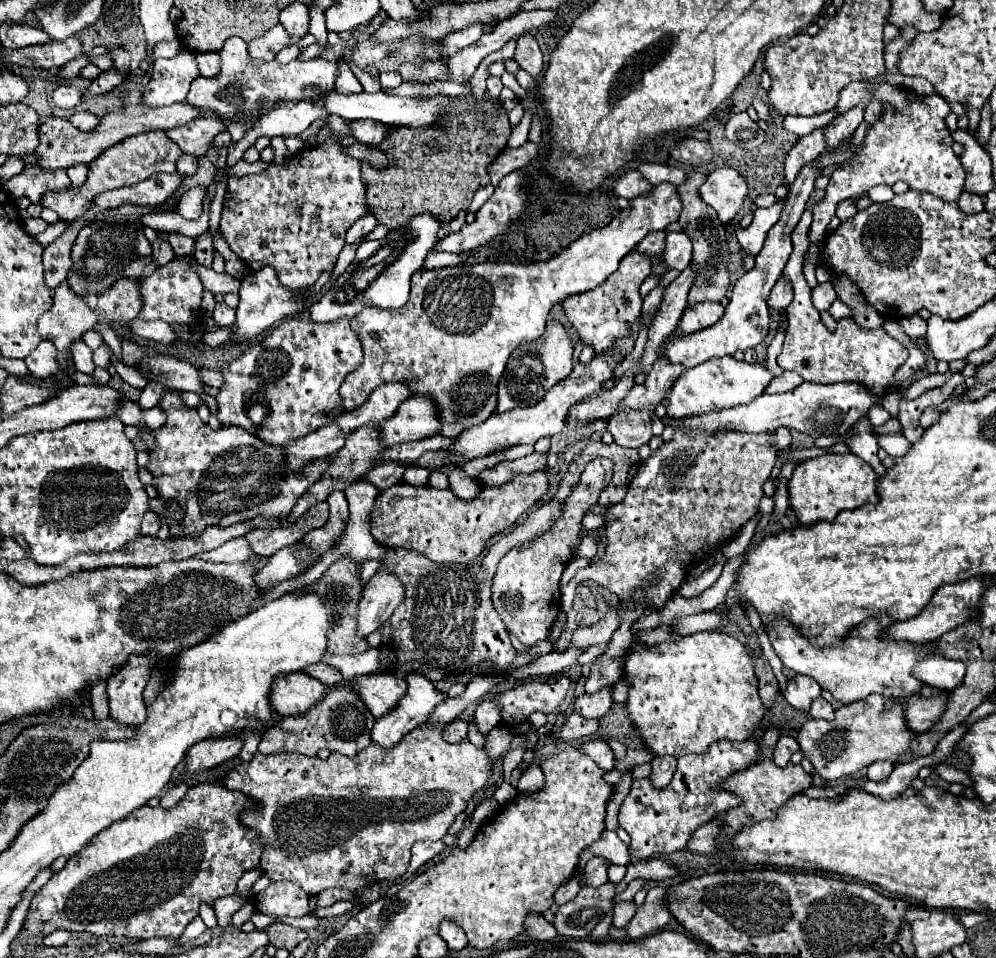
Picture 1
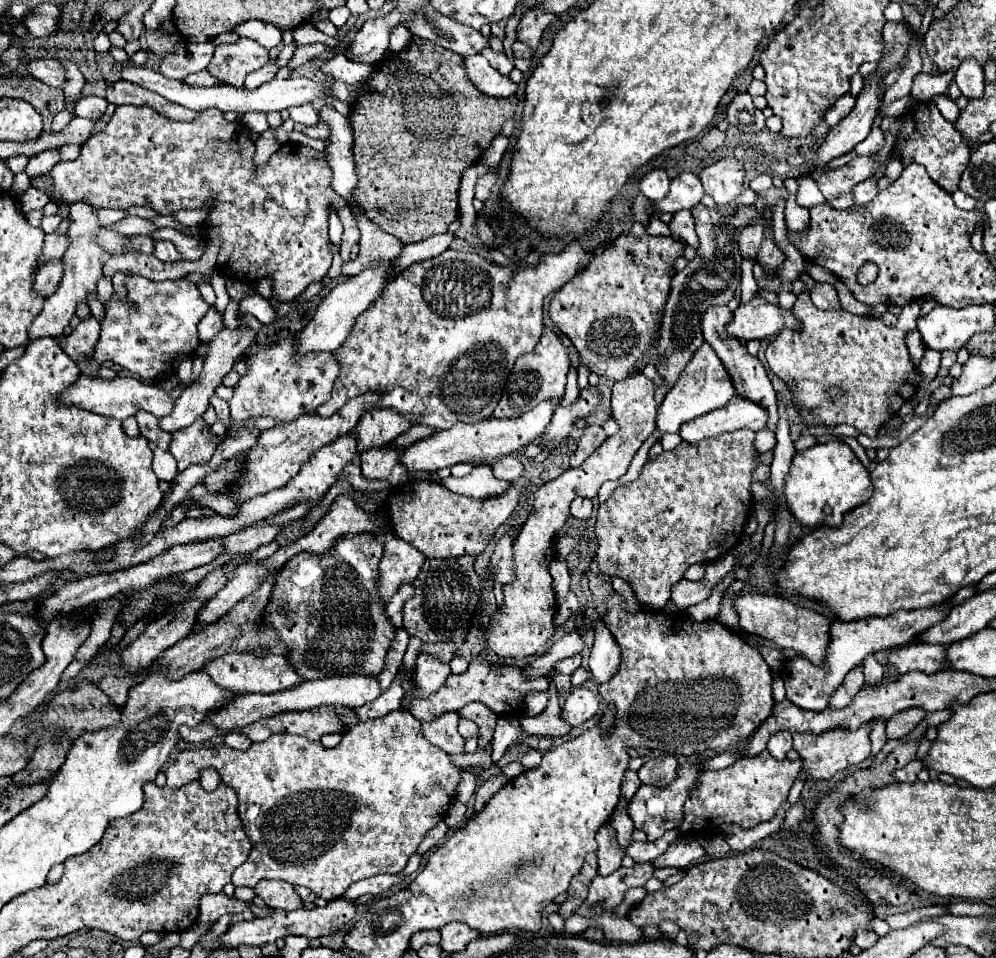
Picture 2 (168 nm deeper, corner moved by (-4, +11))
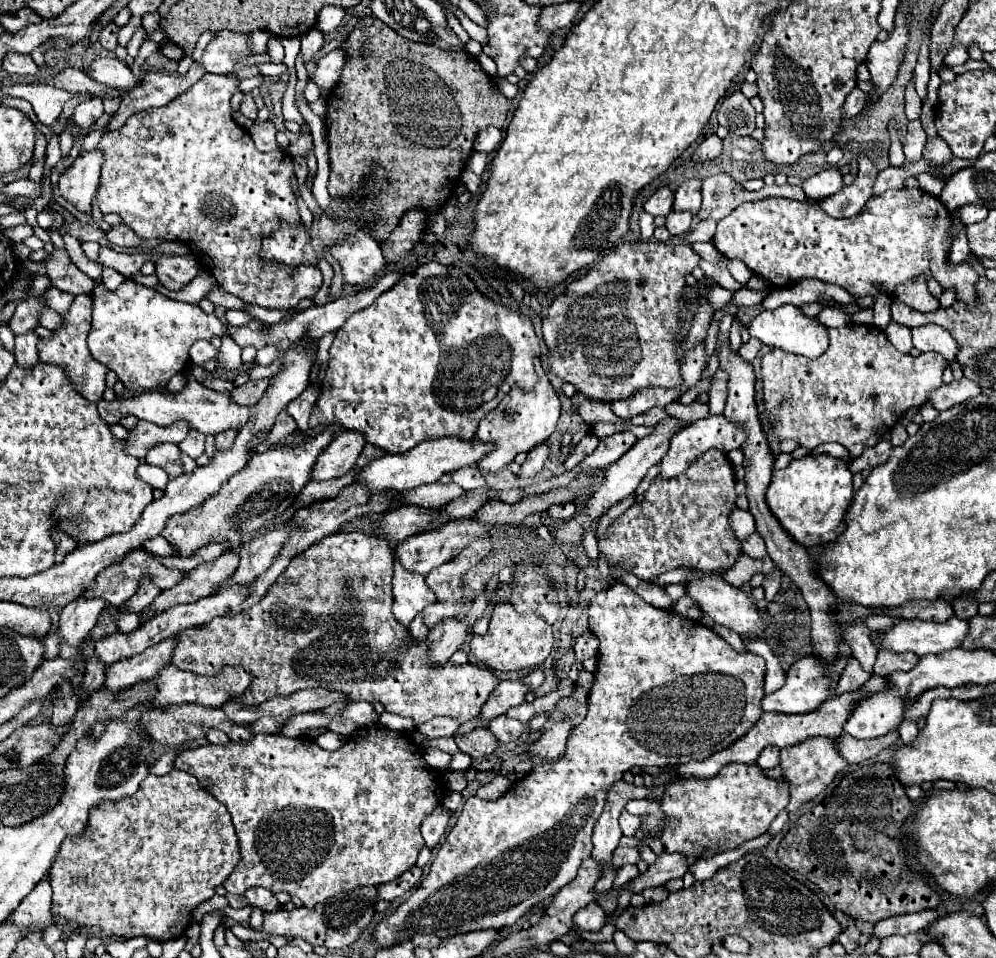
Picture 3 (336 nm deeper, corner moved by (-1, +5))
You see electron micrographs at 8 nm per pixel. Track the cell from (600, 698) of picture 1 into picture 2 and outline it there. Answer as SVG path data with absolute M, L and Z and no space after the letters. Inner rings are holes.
M573 687L561 713L573 727L577 727L599 715L599 697L589 687Z

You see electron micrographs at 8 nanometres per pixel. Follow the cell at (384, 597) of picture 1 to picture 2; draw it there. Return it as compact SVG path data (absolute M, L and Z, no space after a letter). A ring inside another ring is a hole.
M391 531L385 535L383 557L379 561L379 579L377 579L377 595L383 605L401 589L401 585L415 581L425 555L415 547L395 537Z

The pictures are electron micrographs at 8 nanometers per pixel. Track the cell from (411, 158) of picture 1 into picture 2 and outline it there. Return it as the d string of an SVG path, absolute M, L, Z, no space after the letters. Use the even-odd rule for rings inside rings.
M413 41L399 55L379 61L367 85L369 89L377 89L381 97L365 97L365 101L357 101L351 107L349 121L355 135L353 157L359 177L359 185L353 191L355 203L373 223L405 243L445 233L459 215L457 191L463 171L475 165L501 133L505 121L515 113L517 97L499 99L481 93L467 79L463 57L431 41L423 41L421 45Z

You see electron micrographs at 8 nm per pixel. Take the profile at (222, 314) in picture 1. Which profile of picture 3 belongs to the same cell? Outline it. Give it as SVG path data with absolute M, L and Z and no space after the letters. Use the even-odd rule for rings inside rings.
M198 341L190 349L190 361L192 361L192 365L198 365L198 367L202 367L214 355L216 355L216 349L210 345L210 341Z

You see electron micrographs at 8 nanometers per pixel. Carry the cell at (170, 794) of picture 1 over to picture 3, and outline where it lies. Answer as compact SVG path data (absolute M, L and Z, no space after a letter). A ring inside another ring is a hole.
M382 725L358 729L350 739L346 739L346 743L340 749L336 749L332 753L320 749L318 743L312 741L312 737L290 739L284 735L260 733L260 735L254 735L254 739L250 739L246 745L230 741L228 745L204 745L204 747L196 747L196 749L186 749L176 757L174 767L194 775L200 781L200 785L204 785L204 789L212 797L216 797L232 815L238 843L240 843L240 863L234 867L230 877L222 883L224 889L228 893L238 893L238 895L244 895L244 891L248 887L266 887L272 893L286 891L290 895L296 895L304 903L304 907L308 907L308 909L312 909L316 903L324 903L326 899L330 899L342 891L350 891L350 889L360 887L360 885L388 883L388 881L396 879L398 875L402 875L404 871L408 871L416 863L416 857L418 857L420 849L424 847L424 839L420 837L420 823L426 815L432 813L432 809L442 799L440 779L426 765L426 761L422 757L422 749L416 747L416 743L408 735L404 735L402 731L392 731L392 729L386 729Z

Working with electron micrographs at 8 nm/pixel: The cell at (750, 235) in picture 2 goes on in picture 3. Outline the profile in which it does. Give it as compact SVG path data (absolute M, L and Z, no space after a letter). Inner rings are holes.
M920 189L884 191L882 195L870 197L864 209L850 219L834 219L826 215L818 203L768 197L762 201L742 203L742 207L736 207L728 217L720 219L714 235L714 245L728 259L744 261L746 267L752 273L760 275L770 289L790 287L800 279L812 277L824 283L840 285L854 297L866 295L878 297L880 295L880 291L876 289L878 283L884 283L886 293L890 293L898 283L922 275L924 279L936 279L944 289L954 287L958 291L956 295L958 301L972 303L976 299L974 283L978 279L978 273L968 263L960 263L956 267L948 265L948 251L952 245L948 239L948 227L950 213L946 211L946 207L942 207L938 197L924 193Z

